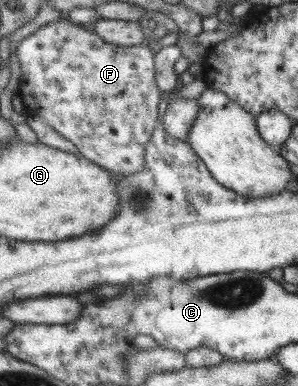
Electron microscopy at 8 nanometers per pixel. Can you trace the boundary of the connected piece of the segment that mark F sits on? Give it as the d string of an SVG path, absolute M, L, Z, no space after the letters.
M62 18L47 23L40 27L37 31L30 34L27 38L17 43L16 57L21 65L22 75L19 79L19 96L25 105L27 115L38 116L47 124L50 124L59 134L62 134L68 141L71 141L78 149L79 154L91 159L94 163L101 165L104 169L120 175L132 175L133 173L141 173L145 162L145 147L150 141L152 132L160 119L160 111L158 106L160 103L160 95L163 91L155 82L155 52L148 45L119 46L114 43L108 43L102 39L94 30L88 30L72 24L70 18Z

